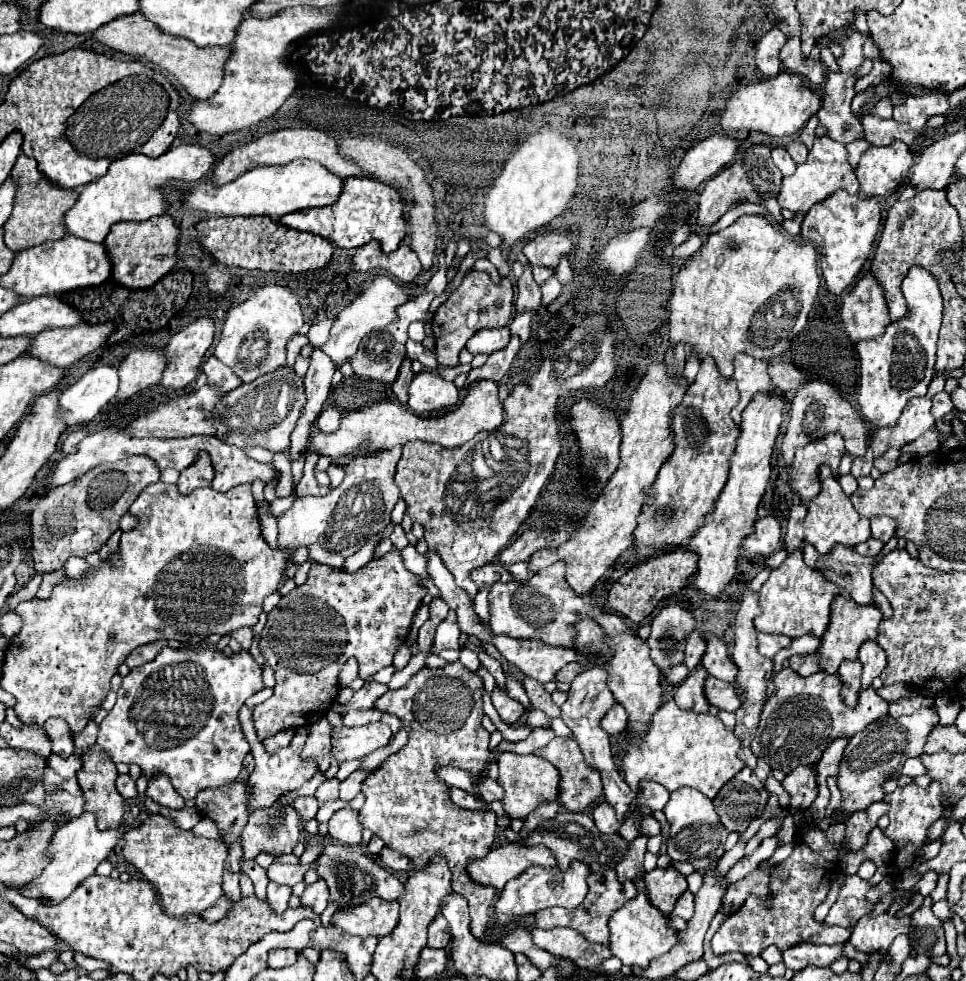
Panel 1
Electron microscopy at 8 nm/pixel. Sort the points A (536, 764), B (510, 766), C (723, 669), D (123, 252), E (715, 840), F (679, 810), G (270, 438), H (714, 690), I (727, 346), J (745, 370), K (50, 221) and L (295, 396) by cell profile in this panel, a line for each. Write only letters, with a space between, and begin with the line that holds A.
A B
C
D
E F
G L
H
I
J
K

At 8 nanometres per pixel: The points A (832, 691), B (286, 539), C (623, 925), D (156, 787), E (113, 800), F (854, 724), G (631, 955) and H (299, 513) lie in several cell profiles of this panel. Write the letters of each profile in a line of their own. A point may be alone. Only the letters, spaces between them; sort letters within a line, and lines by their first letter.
A F
B H
C G
D
E

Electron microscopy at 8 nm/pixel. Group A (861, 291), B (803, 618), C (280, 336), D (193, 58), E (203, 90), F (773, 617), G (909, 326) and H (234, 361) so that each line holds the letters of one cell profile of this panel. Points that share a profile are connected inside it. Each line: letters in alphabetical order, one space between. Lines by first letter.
A
B F
C H
D E
G

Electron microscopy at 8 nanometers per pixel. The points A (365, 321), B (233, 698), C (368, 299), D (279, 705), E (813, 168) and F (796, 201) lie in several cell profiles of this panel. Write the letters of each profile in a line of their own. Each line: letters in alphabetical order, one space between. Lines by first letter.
A C
B
D
E F

